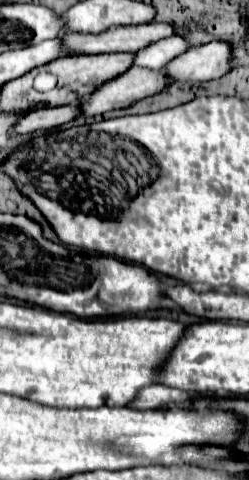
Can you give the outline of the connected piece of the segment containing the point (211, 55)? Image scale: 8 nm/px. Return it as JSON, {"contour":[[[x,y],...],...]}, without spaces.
{"contour":[[[221,40],[187,50],[185,54],[181,54],[181,58],[169,62],[165,70],[173,74],[173,82],[185,82],[185,80],[203,82],[225,76],[231,70],[231,60],[233,60],[233,46]]]}

